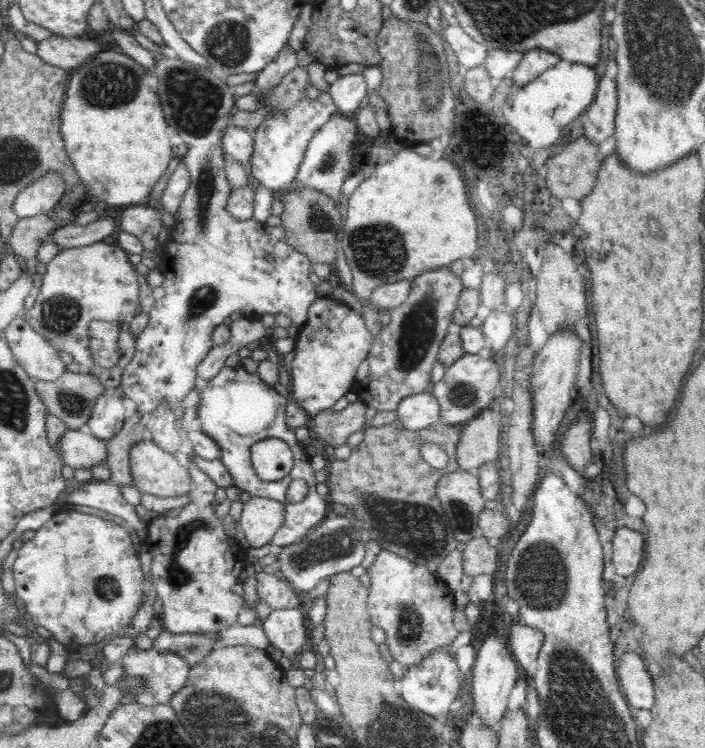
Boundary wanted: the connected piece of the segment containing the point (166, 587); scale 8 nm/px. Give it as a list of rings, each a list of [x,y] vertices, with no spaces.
[[[189,462],[186,467],[192,479],[191,489],[186,494],[190,497],[190,502],[179,510],[176,518],[158,516],[150,520],[143,542],[149,546],[152,554],[150,573],[158,595],[158,606],[162,610],[164,628],[173,634],[218,633],[233,627],[238,618],[244,598],[234,594],[232,587],[242,582],[241,575],[249,565],[249,558],[245,554],[246,550],[234,538],[226,535],[222,518],[218,519],[214,514],[212,502],[221,498],[216,483],[194,463]]]

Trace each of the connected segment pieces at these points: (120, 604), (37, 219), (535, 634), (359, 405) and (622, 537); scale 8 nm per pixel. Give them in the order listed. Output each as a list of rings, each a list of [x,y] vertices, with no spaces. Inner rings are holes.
[[[61,508],[36,531],[34,538],[19,549],[12,568],[15,594],[24,602],[33,622],[50,632],[69,653],[122,632],[144,604],[145,579],[130,533],[128,526],[121,526],[112,520]]]
[[[47,215],[19,218],[8,238],[10,252],[23,256],[29,270],[36,266],[37,252],[44,243],[50,243],[57,226]]]
[[[517,622],[508,634],[508,648],[515,661],[532,676],[537,669],[537,658],[544,642],[544,634],[537,629]]]
[[[362,400],[349,403],[340,411],[333,411],[327,408],[310,419],[309,426],[318,438],[326,440],[332,447],[344,446],[347,444],[348,436],[363,430],[368,426],[366,420],[367,404]]]
[[[626,526],[618,527],[611,542],[613,550],[611,561],[616,574],[626,578],[632,576],[642,564],[642,554],[644,554],[642,534]]]

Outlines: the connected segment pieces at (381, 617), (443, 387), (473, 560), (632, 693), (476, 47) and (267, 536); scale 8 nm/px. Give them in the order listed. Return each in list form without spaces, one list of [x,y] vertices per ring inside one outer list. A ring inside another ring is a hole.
[[[381,549],[372,566],[366,570],[366,574],[370,576],[369,619],[373,626],[380,627],[386,633],[386,645],[394,660],[406,668],[418,664],[437,648],[451,647],[458,636],[453,623],[455,592],[436,574],[430,572],[422,564],[415,564],[414,561],[384,549]]]
[[[465,352],[458,360],[445,368],[444,377],[434,383],[432,394],[440,405],[440,416],[443,422],[460,428],[470,419],[478,416],[480,411],[490,408],[497,402],[494,390],[502,386],[500,367],[491,359],[482,359],[477,354]]]
[[[483,535],[471,538],[465,545],[462,557],[464,575],[474,578],[480,574],[494,574],[500,560],[500,548],[490,546],[488,538]]]
[[[624,653],[618,666],[619,686],[630,706],[650,710],[654,706],[654,686],[646,666],[638,654]]]
[[[461,26],[444,28],[446,44],[456,52],[462,70],[470,70],[483,65],[487,57],[487,46],[474,40]]]
[[[252,496],[243,503],[239,524],[252,548],[260,548],[271,542],[285,521],[282,504],[270,498]]]

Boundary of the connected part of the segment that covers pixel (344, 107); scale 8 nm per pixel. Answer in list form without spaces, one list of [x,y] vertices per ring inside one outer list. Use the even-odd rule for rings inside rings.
[[[362,74],[339,76],[330,86],[330,97],[337,110],[347,118],[355,116],[366,100],[366,79]]]

